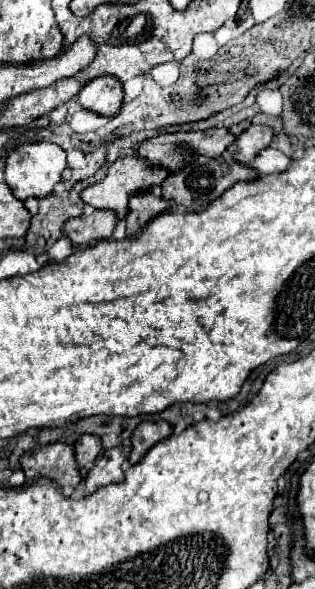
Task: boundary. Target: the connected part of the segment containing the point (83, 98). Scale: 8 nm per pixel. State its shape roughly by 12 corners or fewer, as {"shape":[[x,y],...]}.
{"shape":[[114,77],[84,85],[78,103],[102,117],[122,105],[122,85]]}

